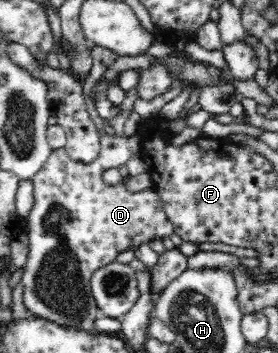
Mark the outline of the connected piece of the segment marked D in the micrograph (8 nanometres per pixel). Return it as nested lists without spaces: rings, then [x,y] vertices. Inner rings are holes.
[[[92,47],[93,66],[84,80],[83,92],[86,112],[99,130],[100,153],[90,164],[82,164],[71,160],[65,148],[54,150],[47,163],[32,177],[35,200],[26,218],[29,254],[21,278],[24,305],[34,317],[88,332],[94,319],[101,315],[90,290],[92,273],[114,262],[124,249],[136,250],[142,243],[160,240],[174,232],[172,222],[158,204],[154,189],[130,192],[126,184],[130,175],[117,185],[107,185],[102,180],[106,169],[120,167],[132,155],[141,154],[141,139],[146,133],[139,130],[131,137],[118,134],[112,137],[103,130],[105,121],[99,116],[89,94],[118,56],[107,48]]]

